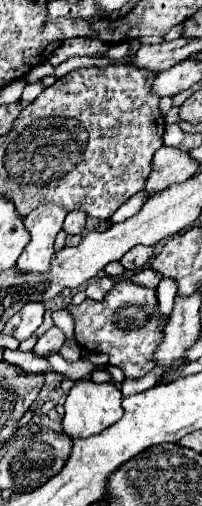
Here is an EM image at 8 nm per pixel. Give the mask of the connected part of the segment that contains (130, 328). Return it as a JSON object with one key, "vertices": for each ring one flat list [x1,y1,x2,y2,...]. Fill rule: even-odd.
{"vertices":[[121,278,105,294,101,302,85,300,81,306,69,304,67,310,75,318,75,340,87,352,103,352,111,358,111,366,125,372,125,378,141,378,155,366,155,350,163,340,167,320,159,316,157,288,139,286]]}

